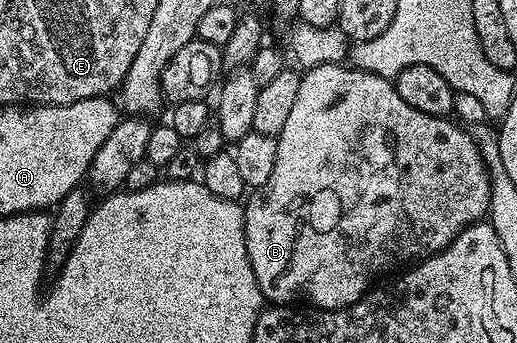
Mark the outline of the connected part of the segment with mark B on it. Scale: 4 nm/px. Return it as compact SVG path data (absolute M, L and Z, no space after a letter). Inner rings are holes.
M350 64L342 65L322 65L321 67L313 67L306 70L300 76L299 86L297 87L297 99L293 102L293 107L289 110L289 115L285 118L285 127L281 127L277 138L277 163L273 163L273 172L269 175L269 179L265 179L265 183L260 189L254 190L250 194L251 202L246 202L243 211L243 230L245 231L245 247L249 255L249 263L253 267L253 275L257 279L257 287L263 292L264 298L268 302L277 305L291 305L298 297L304 297L308 306L316 309L347 309L350 305L356 305L363 298L363 294L372 288L374 277L379 277L382 273L387 273L390 269L398 270L402 263L403 257L415 257L411 259L422 259L430 254L438 253L440 249L444 249L447 244L454 239L463 229L468 229L470 225L482 222L488 216L491 207L491 178L487 171L487 165L483 162L483 156L479 150L478 140L474 136L471 137L463 129L462 124L456 123L454 120L446 117L434 117L425 111L417 111L417 107L409 107L409 103L405 103L405 99L401 99L401 95L397 95L394 84L390 80L382 77L371 77L364 69L357 69Z

